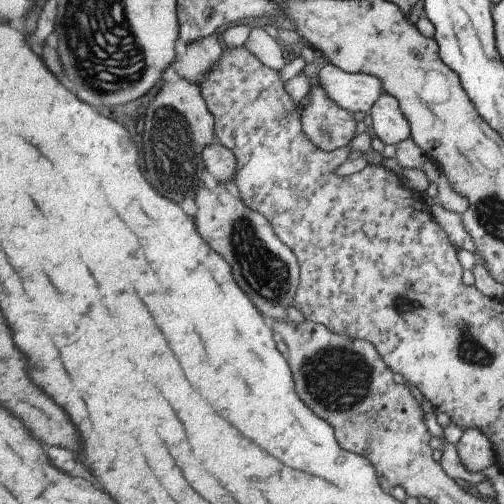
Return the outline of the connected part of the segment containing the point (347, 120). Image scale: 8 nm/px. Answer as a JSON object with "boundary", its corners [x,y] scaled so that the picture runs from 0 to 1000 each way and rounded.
{"boundary":[[[635,167],[615,190],[615,210],[601,224],[601,256],[623,290],[647,302],[690,290],[706,266],[700,224],[651,194]]]}

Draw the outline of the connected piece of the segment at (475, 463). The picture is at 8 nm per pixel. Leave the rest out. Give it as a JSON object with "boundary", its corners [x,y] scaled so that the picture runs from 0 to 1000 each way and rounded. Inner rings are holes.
{"boundary":[[[944,851],[919,857],[907,879],[909,907],[929,937],[956,937],[984,921],[978,881]]]}

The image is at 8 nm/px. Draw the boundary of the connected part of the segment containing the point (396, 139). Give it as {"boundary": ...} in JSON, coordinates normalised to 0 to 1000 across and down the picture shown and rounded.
{"boundary":[[[758,185],[732,224],[740,242],[736,264],[764,286],[788,288],[815,270],[813,244],[776,187]]]}

